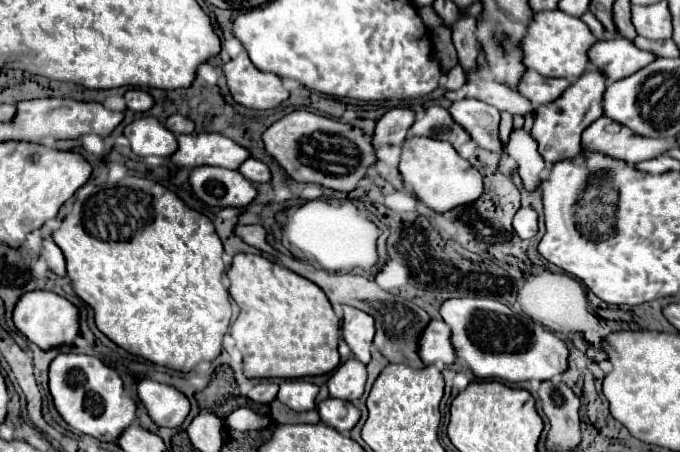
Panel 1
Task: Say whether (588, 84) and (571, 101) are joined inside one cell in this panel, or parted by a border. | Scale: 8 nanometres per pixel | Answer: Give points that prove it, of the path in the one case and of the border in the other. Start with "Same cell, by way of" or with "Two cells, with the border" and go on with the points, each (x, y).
Same cell, by way of (593, 93), (579, 104)

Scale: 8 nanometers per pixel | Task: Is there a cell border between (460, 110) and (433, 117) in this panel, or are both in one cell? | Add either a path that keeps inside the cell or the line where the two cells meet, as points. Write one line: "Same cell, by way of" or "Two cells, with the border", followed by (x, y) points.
Two cells, with the border (448, 110), (454, 122), (464, 128), (471, 138)

